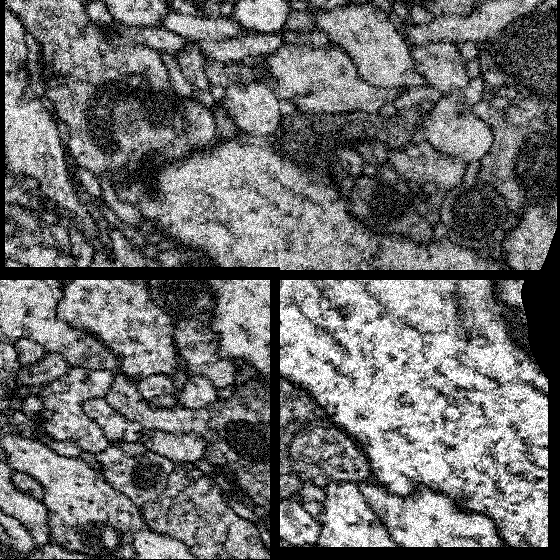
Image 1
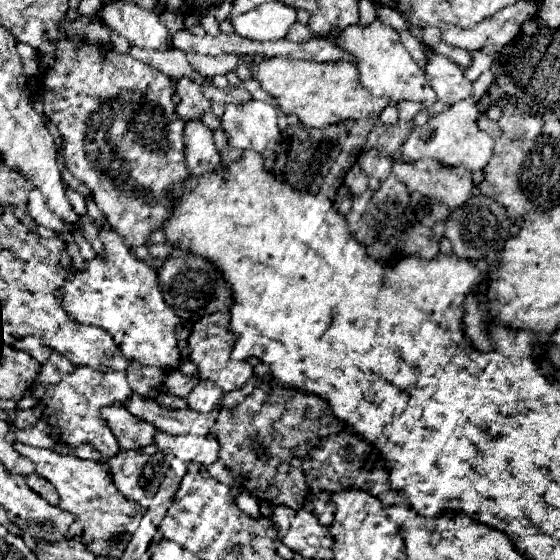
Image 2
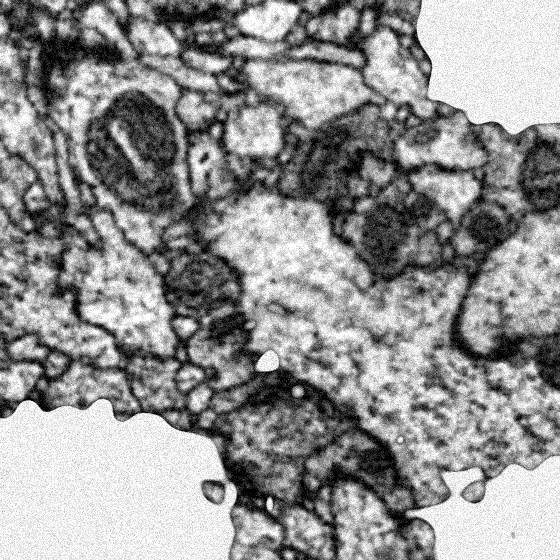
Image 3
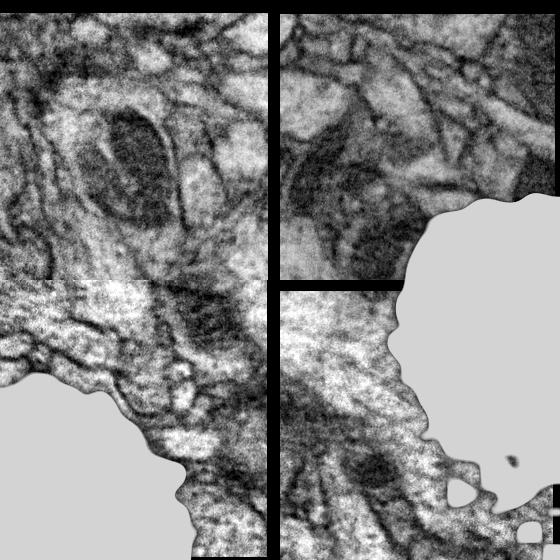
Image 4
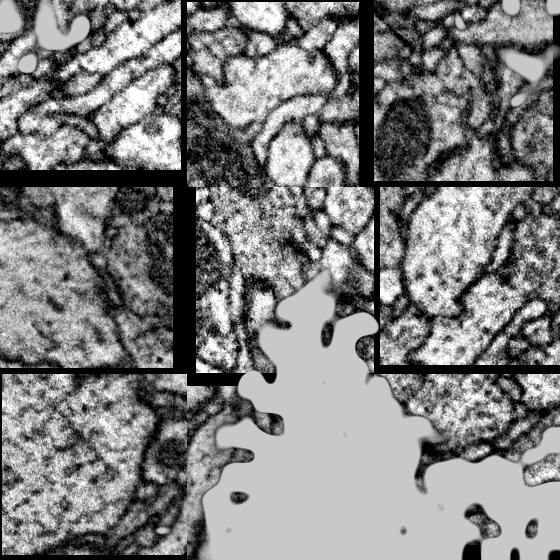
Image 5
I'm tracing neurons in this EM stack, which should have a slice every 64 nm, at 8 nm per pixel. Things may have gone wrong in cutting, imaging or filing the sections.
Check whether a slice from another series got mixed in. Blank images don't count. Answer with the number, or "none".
none

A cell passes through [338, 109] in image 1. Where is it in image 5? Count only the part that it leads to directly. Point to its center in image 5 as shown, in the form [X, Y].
[252, 87]

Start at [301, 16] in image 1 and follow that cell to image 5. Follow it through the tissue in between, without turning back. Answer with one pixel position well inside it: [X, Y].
[257, 45]

